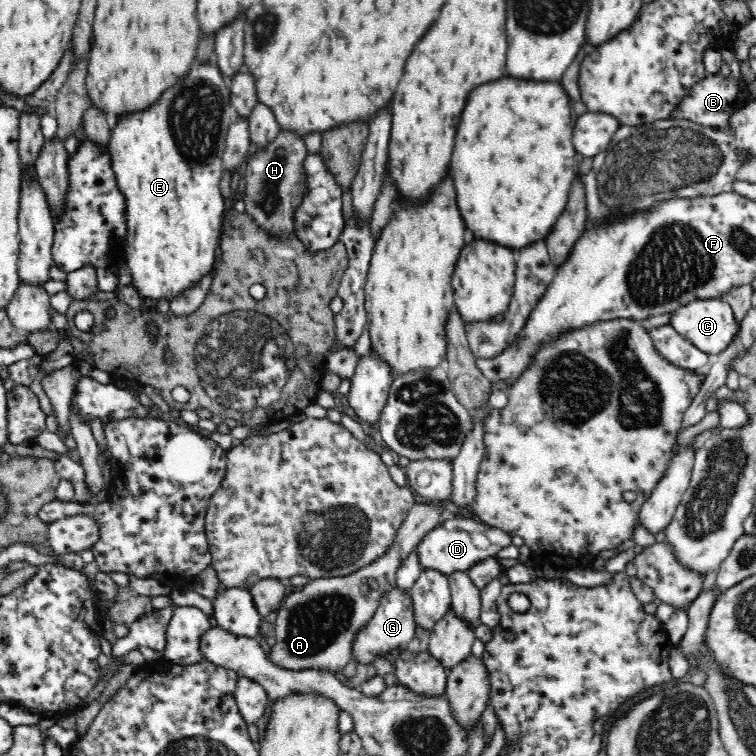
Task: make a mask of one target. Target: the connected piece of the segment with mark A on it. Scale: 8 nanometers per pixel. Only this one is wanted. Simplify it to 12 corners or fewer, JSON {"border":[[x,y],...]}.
{"border":[[414,503],[384,556],[277,610],[270,660],[341,671],[444,506]]}

